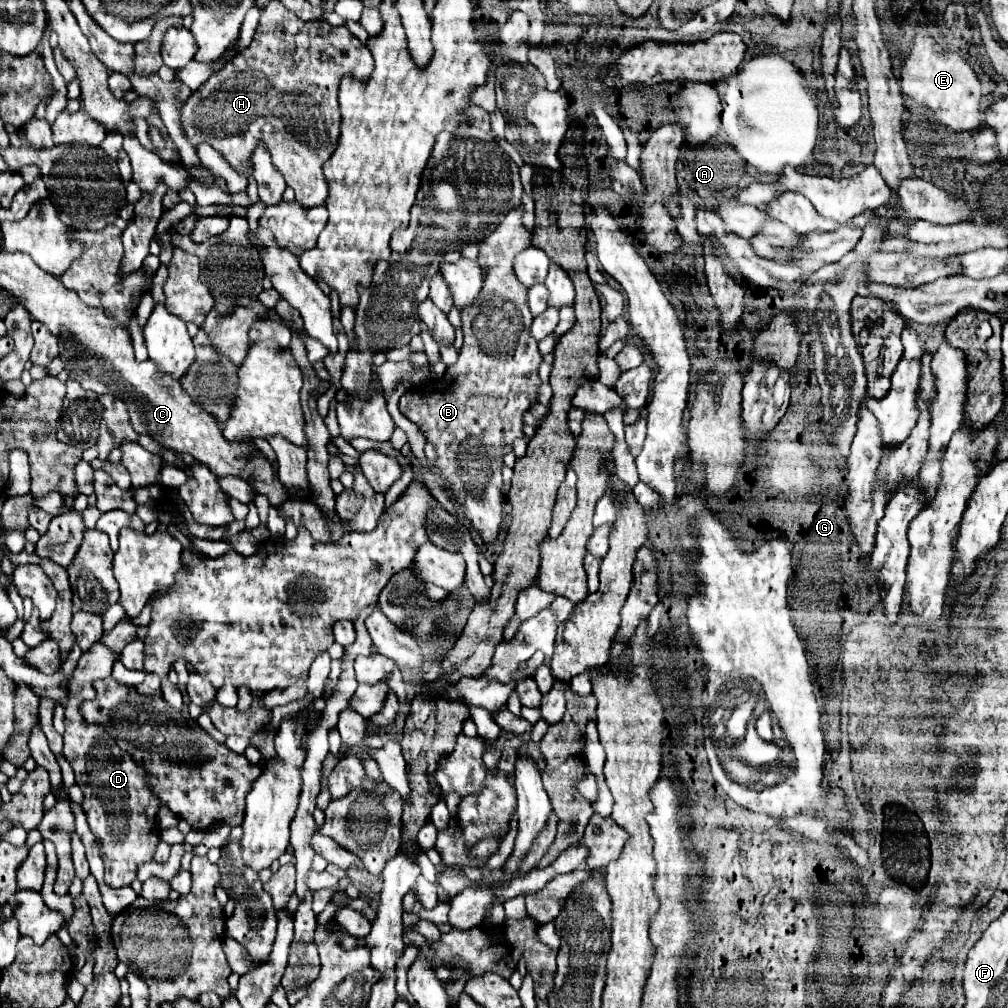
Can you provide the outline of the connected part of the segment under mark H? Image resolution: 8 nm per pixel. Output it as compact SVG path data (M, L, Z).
M284 4L268 6L256 28L256 34L246 50L234 56L216 76L192 92L182 108L182 126L192 146L210 142L226 160L242 174L250 166L250 156L258 142L264 142L272 154L272 164L282 172L286 184L296 192L296 202L304 208L320 206L328 196L328 182L322 164L332 156L340 136L340 106L338 88L344 74L368 78L372 72L372 54L346 26L330 26L324 20L300 20Z

